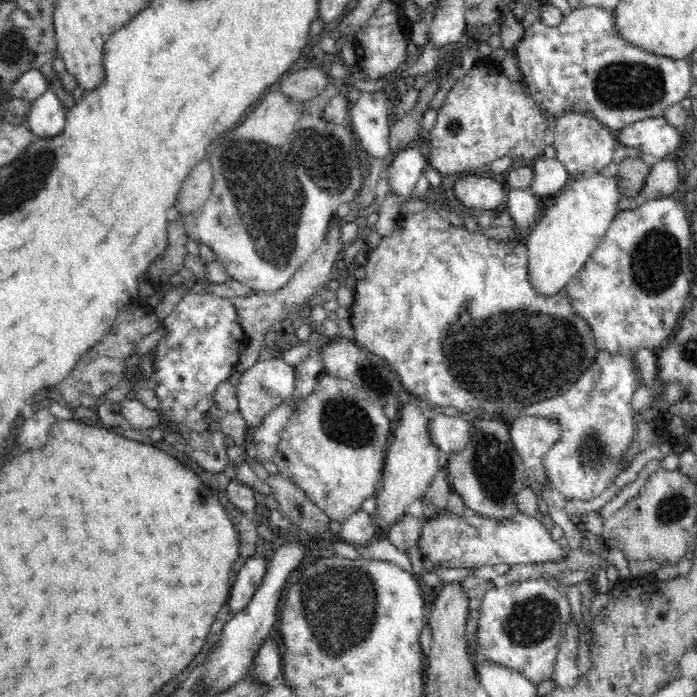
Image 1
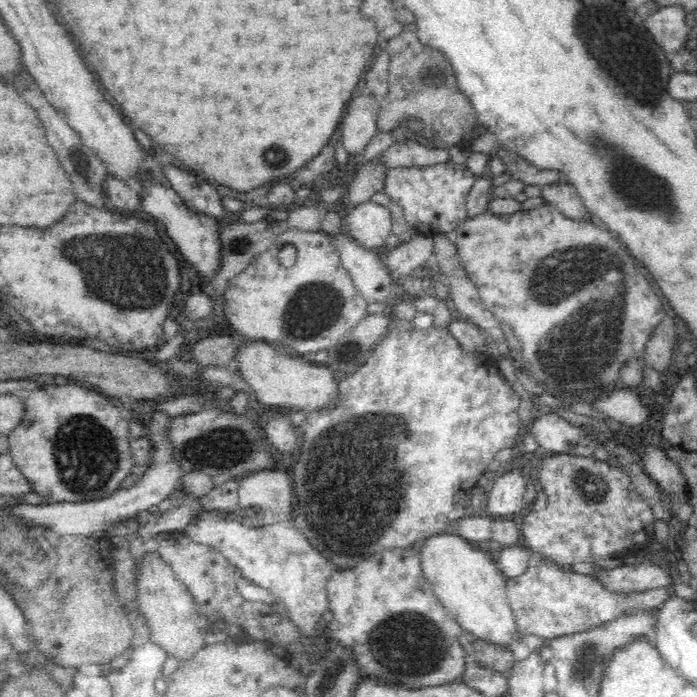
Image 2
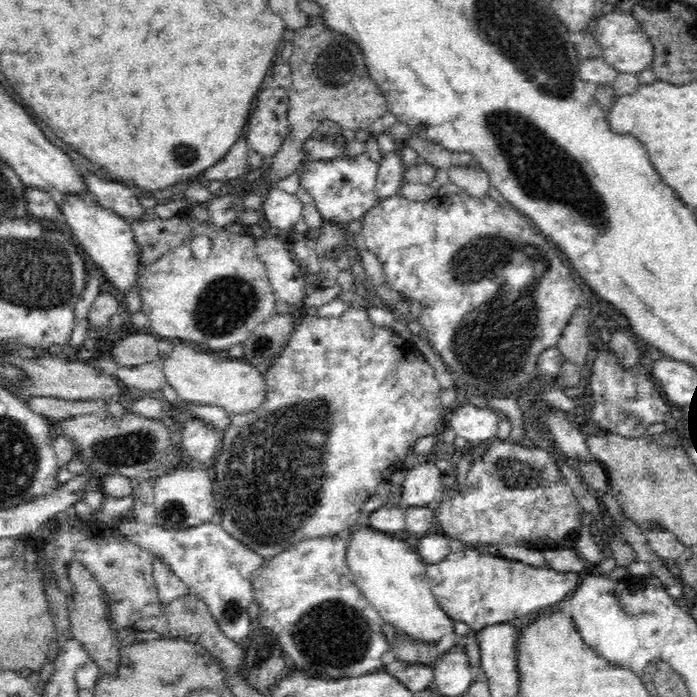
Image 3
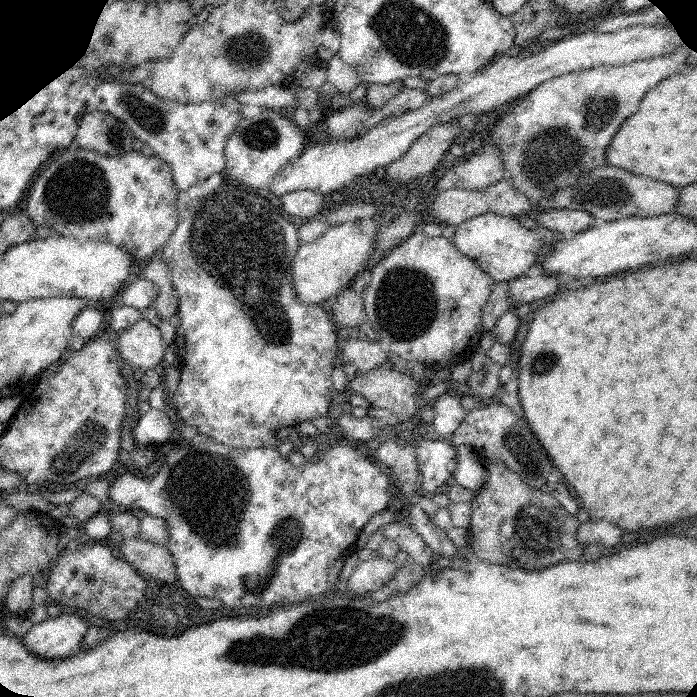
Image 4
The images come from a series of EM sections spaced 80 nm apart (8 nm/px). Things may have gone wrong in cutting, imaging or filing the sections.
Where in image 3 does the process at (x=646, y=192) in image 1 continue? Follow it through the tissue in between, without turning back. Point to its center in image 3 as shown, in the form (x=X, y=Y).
(x=418, y=680)

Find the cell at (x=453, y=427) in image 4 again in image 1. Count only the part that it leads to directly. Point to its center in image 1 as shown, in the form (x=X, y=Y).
(x=260, y=389)

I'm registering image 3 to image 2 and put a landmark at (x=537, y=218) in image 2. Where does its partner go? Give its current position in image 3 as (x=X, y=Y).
(x=446, y=205)

